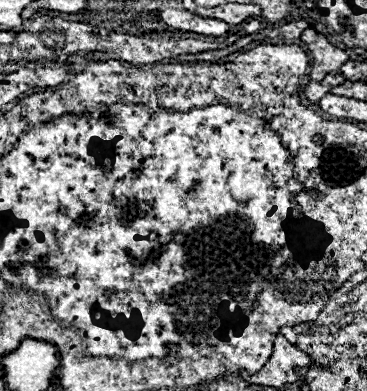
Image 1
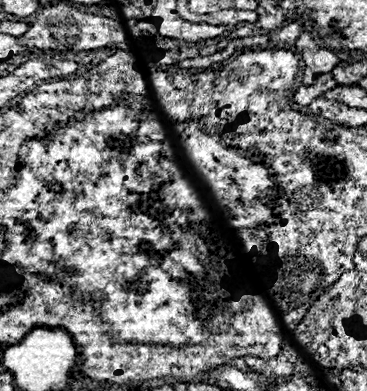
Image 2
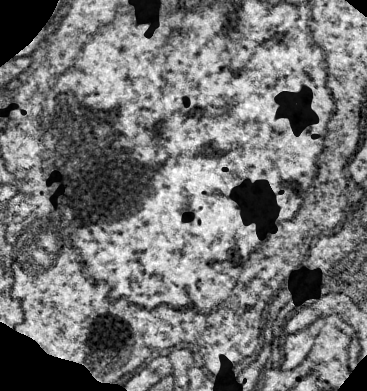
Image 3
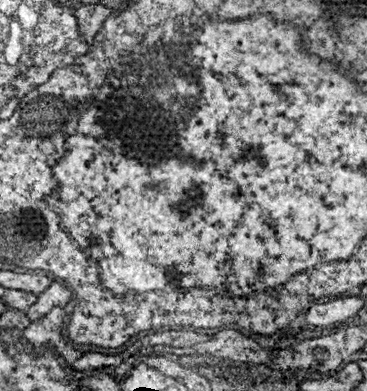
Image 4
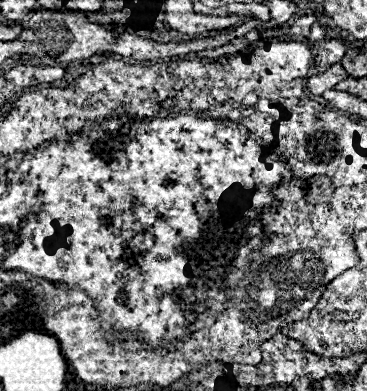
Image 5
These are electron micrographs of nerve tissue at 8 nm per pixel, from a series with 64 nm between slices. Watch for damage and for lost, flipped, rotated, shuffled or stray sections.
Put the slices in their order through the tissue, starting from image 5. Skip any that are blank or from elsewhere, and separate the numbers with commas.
5, 2, 1, 3, 4

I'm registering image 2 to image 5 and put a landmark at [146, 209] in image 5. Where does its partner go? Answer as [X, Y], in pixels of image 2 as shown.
[165, 197]

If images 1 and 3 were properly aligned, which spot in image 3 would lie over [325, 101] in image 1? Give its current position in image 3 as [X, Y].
[169, 365]

